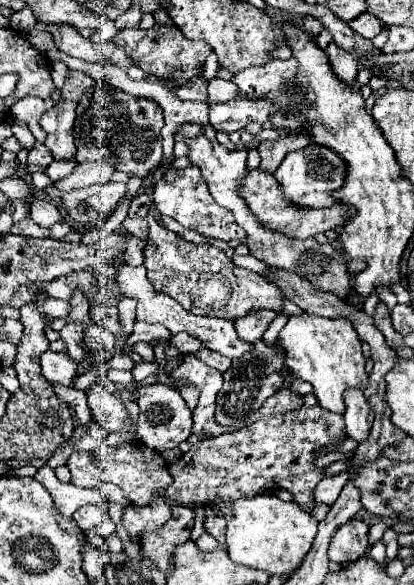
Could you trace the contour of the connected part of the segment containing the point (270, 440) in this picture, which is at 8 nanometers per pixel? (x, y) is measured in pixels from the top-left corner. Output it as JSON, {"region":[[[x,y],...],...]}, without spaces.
{"region":[[[316,405],[300,407],[282,415],[266,415],[234,433],[198,441],[188,453],[168,465],[174,481],[152,505],[130,505],[124,509],[124,527],[130,539],[140,539],[144,531],[156,531],[156,527],[162,527],[170,515],[170,507],[166,505],[164,497],[196,509],[208,501],[212,503],[214,497],[222,497],[226,505],[232,505],[232,501],[240,497],[256,495],[258,489],[286,489],[294,495],[294,501],[306,509],[314,505],[312,491],[316,483],[324,479],[324,469],[312,465],[316,451],[320,447],[338,445],[344,439],[344,417]]]}

